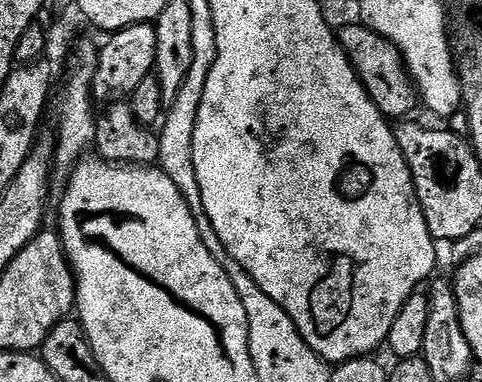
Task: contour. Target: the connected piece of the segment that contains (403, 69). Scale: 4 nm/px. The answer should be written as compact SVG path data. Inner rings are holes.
M368 23L345 24L337 32L337 41L343 46L355 74L363 82L371 102L390 121L400 122L414 115L413 111L419 108L417 85L409 74L409 67L401 57L401 51L390 40L371 30Z

